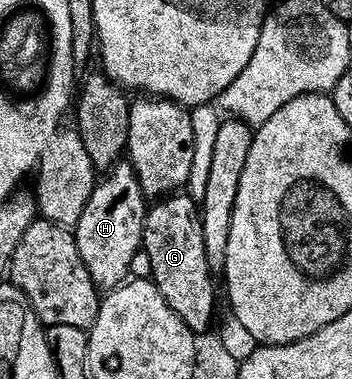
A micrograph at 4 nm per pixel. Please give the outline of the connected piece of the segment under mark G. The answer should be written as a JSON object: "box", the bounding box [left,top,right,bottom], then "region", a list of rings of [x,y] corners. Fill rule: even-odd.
{"box":[141,194,219,334],"region":[[[170,194],[150,203],[145,213],[141,246],[144,255],[149,255],[148,275],[159,294],[163,294],[167,306],[183,318],[194,334],[207,331],[217,308],[219,290],[213,286],[215,274],[207,262],[207,246],[203,246],[199,204],[188,194]]]}

